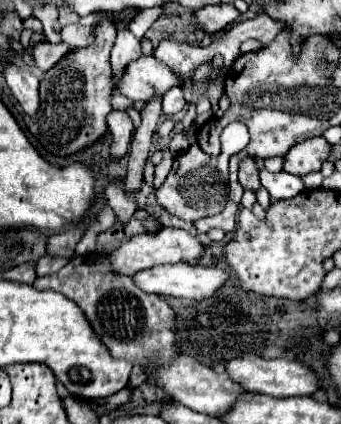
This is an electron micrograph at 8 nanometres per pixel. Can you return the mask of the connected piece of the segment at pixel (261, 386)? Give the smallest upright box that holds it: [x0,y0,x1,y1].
[225,353,319,397]

